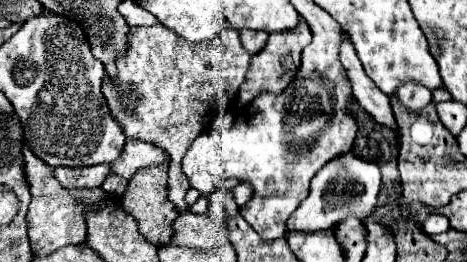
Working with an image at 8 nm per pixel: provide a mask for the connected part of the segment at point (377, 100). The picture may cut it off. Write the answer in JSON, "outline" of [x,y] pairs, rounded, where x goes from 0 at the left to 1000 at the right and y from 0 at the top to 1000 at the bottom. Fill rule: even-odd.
{"outline":[[[737,153],[732,176],[728,176],[728,229],[737,244],[737,260],[745,267],[745,298],[754,313],[754,344],[758,344],[758,366],[762,366],[762,389],[771,397],[771,412],[801,443],[801,458],[818,481],[831,481],[831,489],[844,489],[848,519],[852,519],[852,489],[848,489],[848,458],[839,443],[839,412],[835,412],[835,382],[827,359],[809,351],[809,336],[797,321],[797,305],[784,290],[762,198],[758,198],[758,176],[749,153]]]}

